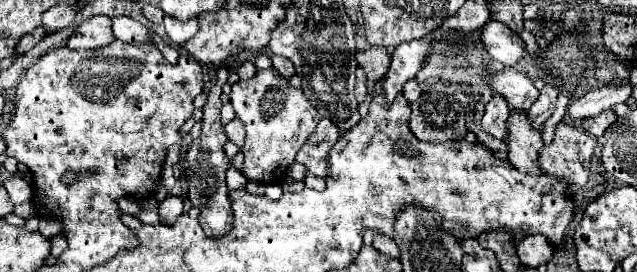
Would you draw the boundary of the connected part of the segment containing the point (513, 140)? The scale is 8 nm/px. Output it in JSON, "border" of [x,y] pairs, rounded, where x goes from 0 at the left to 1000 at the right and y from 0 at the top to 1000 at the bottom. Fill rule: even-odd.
{"border":[[[804,408],[794,445],[794,518],[801,540],[797,592],[807,592],[810,621],[829,629],[829,636],[851,636],[848,607],[841,599],[841,577],[851,548],[851,496],[845,474],[835,474],[832,430],[826,408]]]}

